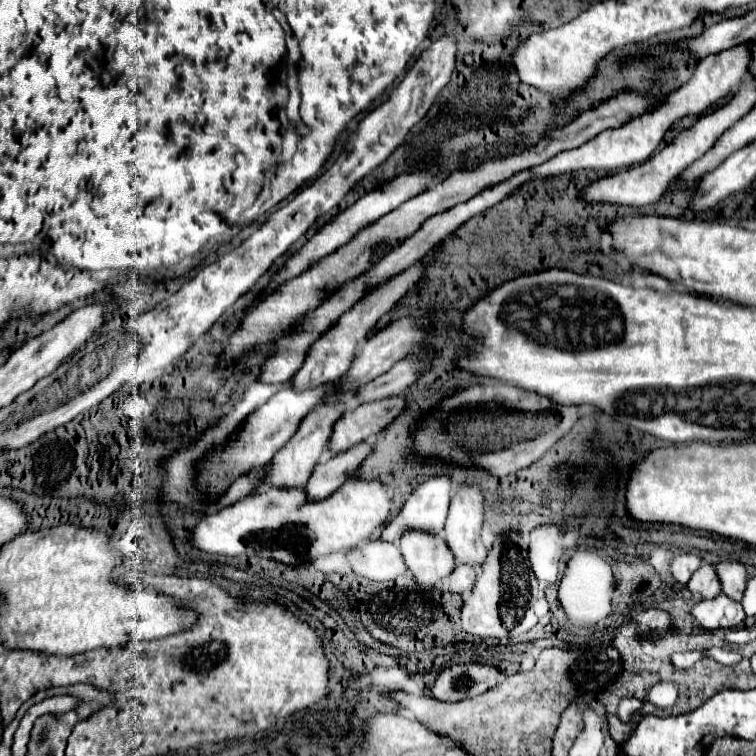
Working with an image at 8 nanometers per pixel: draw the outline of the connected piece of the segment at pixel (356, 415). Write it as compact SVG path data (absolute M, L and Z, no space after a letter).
M391 397L375 403L363 403L355 409L347 409L345 415L333 425L333 433L327 441L327 449L337 455L349 447L371 441L381 429L385 429L405 409L403 397Z

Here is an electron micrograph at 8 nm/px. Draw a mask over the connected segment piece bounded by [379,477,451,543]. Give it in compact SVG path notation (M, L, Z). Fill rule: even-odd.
M447 477L429 479L419 485L411 497L403 503L401 511L385 525L379 535L379 541L395 543L407 531L439 533L445 525L449 509L451 481Z

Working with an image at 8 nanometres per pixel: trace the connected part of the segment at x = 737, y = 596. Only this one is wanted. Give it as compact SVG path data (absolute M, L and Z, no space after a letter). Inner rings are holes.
M721 561L715 565L717 577L721 581L721 591L733 599L741 601L743 597L743 587L747 585L747 571L745 565L739 561Z

